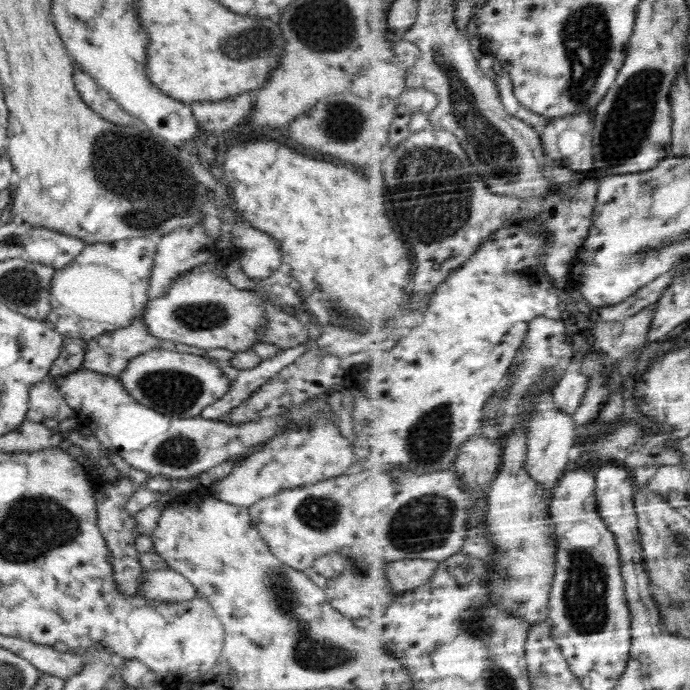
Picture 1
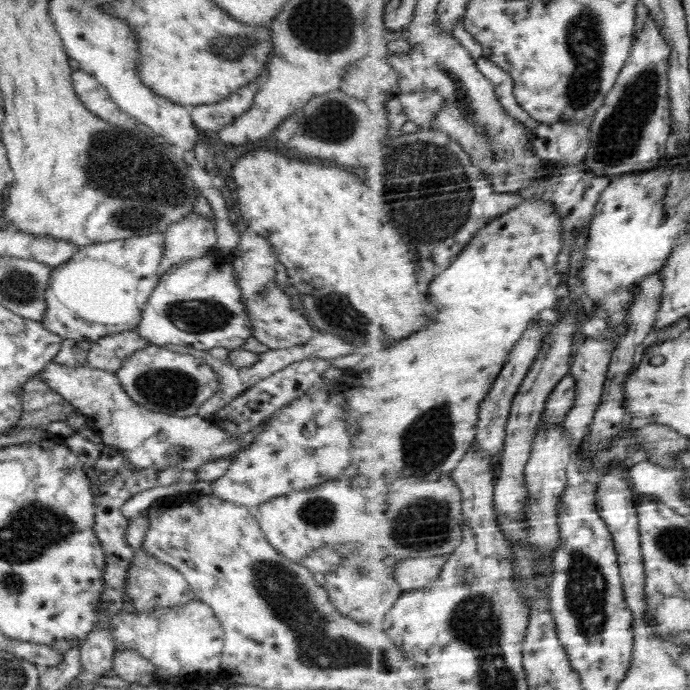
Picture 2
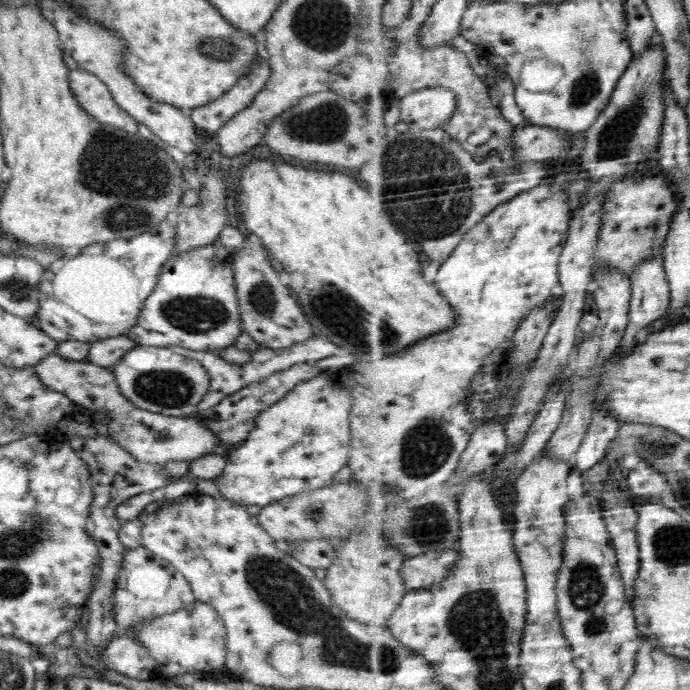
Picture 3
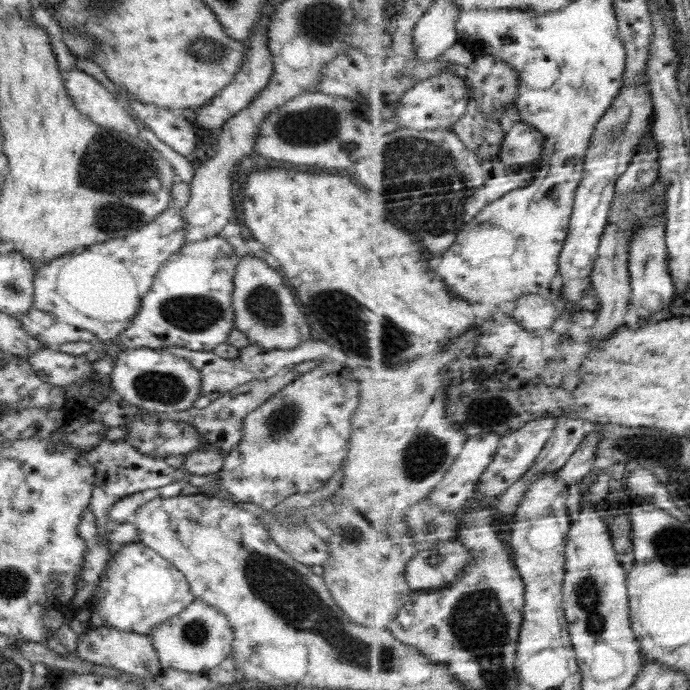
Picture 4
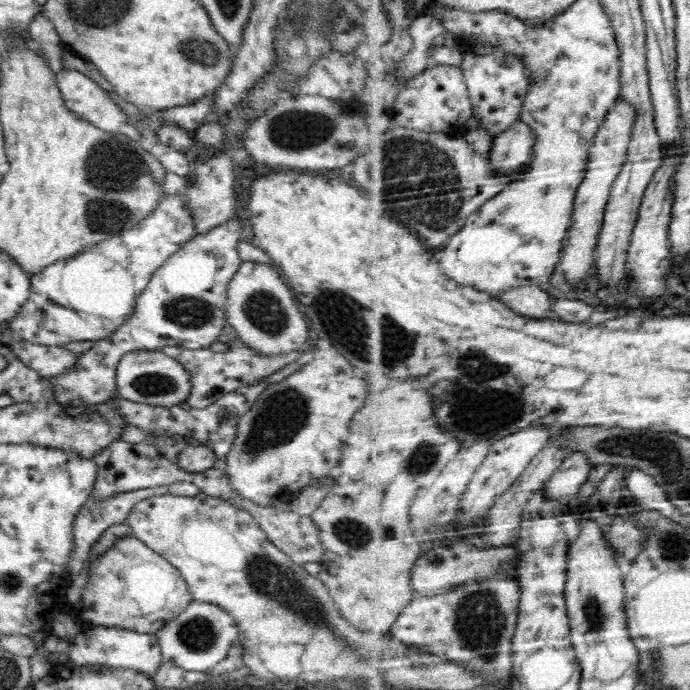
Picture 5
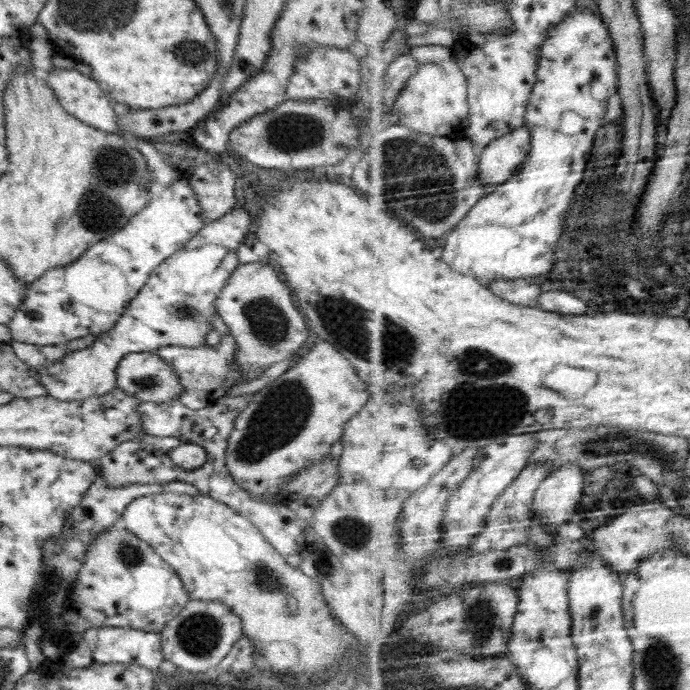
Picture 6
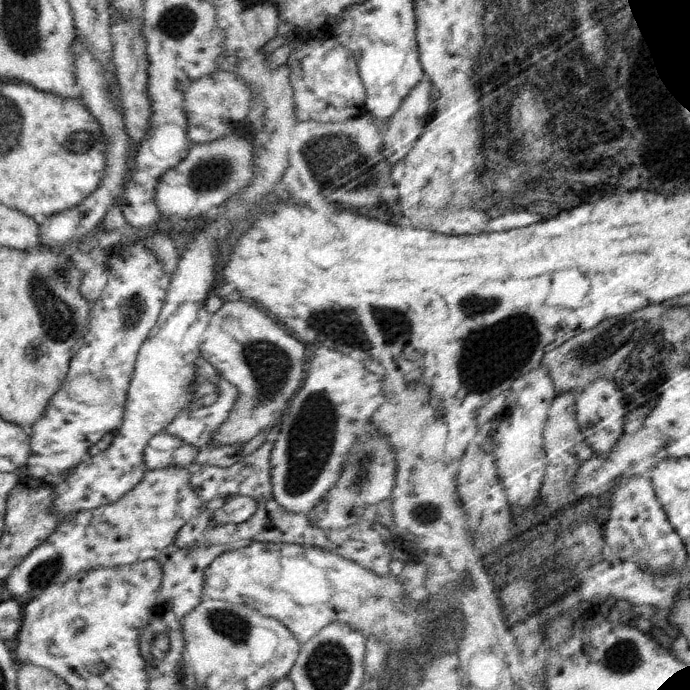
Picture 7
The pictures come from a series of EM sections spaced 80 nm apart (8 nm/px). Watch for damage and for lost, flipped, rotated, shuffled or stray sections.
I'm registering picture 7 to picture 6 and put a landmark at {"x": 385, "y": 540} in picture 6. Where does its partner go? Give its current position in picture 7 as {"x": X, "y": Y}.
{"x": 459, "y": 508}

